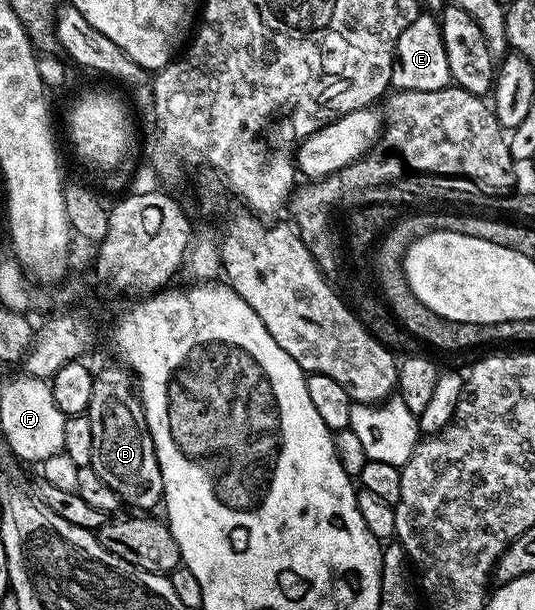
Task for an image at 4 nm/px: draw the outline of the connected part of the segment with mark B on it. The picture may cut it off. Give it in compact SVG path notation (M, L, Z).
M122 365L107 366L103 371L95 374L93 384L93 400L89 400L87 419L93 424L93 460L91 467L117 492L120 503L124 507L136 506L136 511L151 512L154 506L158 507L163 501L163 481L161 480L161 468L157 460L157 452L153 448L153 436L149 432L149 424L145 420L143 402L139 399L136 383L130 369Z

